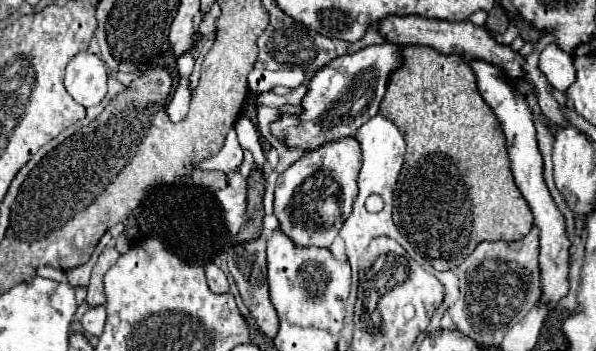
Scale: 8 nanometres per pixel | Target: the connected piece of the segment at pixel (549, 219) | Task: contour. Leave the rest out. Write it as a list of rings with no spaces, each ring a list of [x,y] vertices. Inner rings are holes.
[[[471,60],[469,62],[475,76],[477,76],[477,88],[483,100],[493,108],[497,120],[501,122],[503,134],[507,138],[507,152],[511,158],[511,170],[515,176],[515,184],[521,190],[523,198],[527,200],[535,226],[539,228],[539,268],[541,268],[541,306],[557,306],[559,300],[563,300],[569,292],[569,238],[565,234],[565,220],[561,212],[555,208],[555,202],[551,200],[551,194],[543,182],[543,160],[537,150],[535,140],[535,124],[533,114],[527,106],[527,100],[511,86],[509,80],[505,80],[505,74],[483,60]]]

